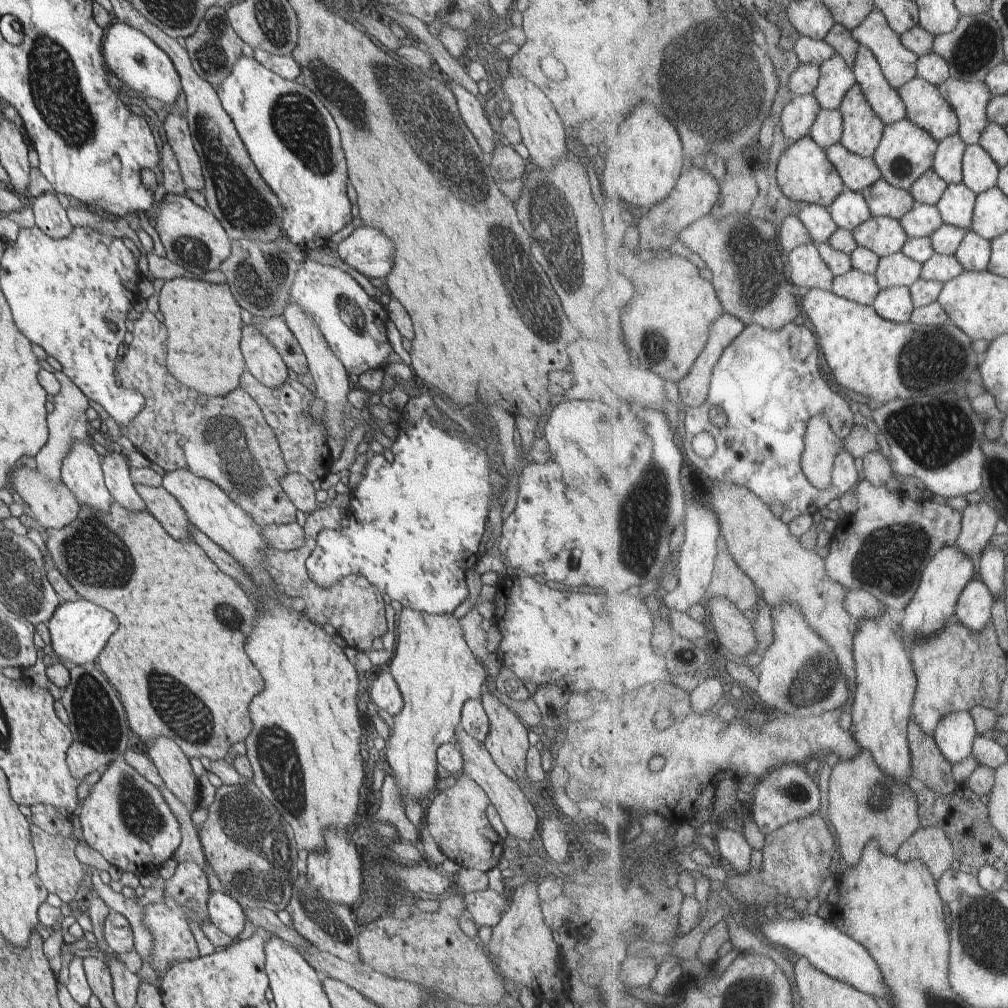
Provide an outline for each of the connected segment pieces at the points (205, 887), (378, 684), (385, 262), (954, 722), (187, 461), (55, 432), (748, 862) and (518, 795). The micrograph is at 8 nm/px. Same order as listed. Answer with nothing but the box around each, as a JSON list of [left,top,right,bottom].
[[144,862,211,975],[368,668,403,717],[337,228,393,278],[934,710,980,764],[118,310,297,525],[35,371,92,483],[715,828,755,872],[454,727,540,841]]

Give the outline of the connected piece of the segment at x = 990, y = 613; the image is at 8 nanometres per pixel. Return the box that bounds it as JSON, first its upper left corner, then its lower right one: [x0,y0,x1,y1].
[957,579,997,631]

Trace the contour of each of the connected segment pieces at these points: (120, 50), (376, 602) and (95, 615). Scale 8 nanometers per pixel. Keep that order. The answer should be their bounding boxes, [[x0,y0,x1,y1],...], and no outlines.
[[103,22,182,106],[265,493,387,651],[47,597,119,666]]

